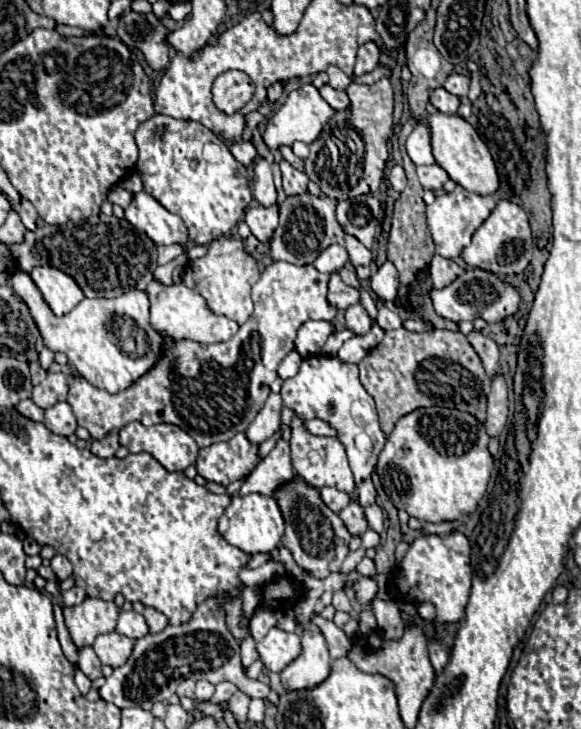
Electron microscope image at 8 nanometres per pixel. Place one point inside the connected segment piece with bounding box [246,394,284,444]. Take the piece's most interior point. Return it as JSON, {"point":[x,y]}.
{"point":[267,421]}

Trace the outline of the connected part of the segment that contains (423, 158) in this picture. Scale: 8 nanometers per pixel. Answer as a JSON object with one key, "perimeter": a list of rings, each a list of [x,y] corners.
{"perimeter":[[[418,124],[412,130],[412,134],[406,140],[406,150],[416,166],[428,166],[436,162],[430,148],[430,128],[426,124]]]}

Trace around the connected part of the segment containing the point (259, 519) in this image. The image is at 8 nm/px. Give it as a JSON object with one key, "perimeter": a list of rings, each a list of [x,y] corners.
{"perimeter":[[[248,494],[248,496],[232,496],[230,506],[224,510],[218,532],[224,536],[224,540],[236,548],[240,548],[246,554],[258,554],[258,552],[272,552],[278,548],[282,536],[284,536],[284,518],[280,514],[280,508],[272,496],[262,494]]]}

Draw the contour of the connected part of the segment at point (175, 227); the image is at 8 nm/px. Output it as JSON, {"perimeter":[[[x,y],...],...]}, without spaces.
{"perimeter":[[[144,190],[132,196],[130,206],[126,208],[126,220],[142,230],[156,246],[180,244],[182,248],[186,248],[190,244],[190,236],[182,218],[168,212]]]}

